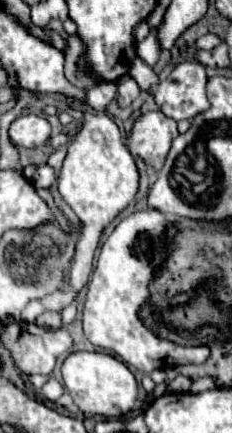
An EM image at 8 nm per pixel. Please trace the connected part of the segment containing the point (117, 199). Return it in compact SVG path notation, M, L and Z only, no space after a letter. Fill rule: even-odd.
M87 114L81 132L69 142L67 158L59 172L59 192L63 200L73 208L73 212L83 222L81 238L75 244L75 256L71 260L71 284L65 290L47 295L41 300L32 300L21 314L21 321L29 323L29 313L36 310L62 311L63 306L71 304L77 292L83 290L87 278L93 270L93 252L99 244L101 230L113 222L135 198L139 188L139 170L135 158L127 150L117 124L109 116Z

